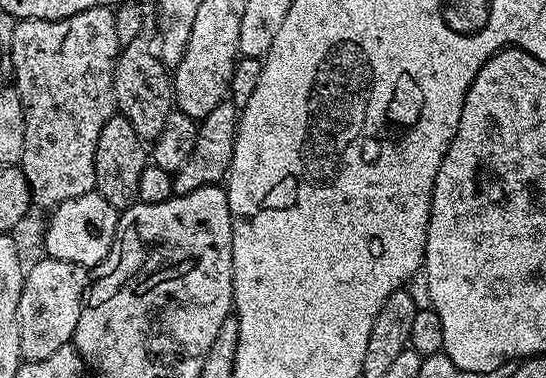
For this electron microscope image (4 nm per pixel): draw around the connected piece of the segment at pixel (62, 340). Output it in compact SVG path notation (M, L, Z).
M42 256L35 265L28 267L21 284L17 313L22 359L37 362L72 343L90 277L86 267L48 256Z

